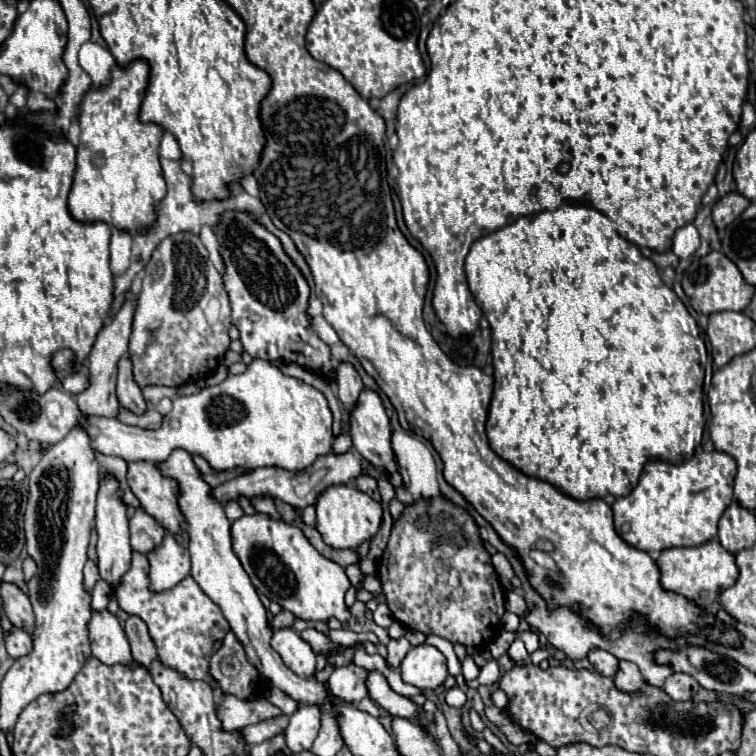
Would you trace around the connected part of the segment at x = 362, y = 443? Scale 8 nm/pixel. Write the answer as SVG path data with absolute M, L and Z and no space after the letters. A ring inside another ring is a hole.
M363 390L361 396L359 396L359 404L351 410L349 414L349 422L351 422L351 436L353 436L353 446L355 450L377 470L381 472L389 482L391 486L397 490L401 486L405 486L401 474L399 474L399 468L397 468L397 460L395 460L395 454L391 450L391 426L389 426L389 418L385 414L385 408L381 404L381 398L371 392L371 390Z

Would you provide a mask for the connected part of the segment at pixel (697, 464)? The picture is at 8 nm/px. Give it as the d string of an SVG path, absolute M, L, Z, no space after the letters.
M698 449L693 458L683 464L647 462L641 472L639 484L631 490L631 494L617 498L615 504L611 506L615 516L615 530L627 544L645 550L651 556L657 556L661 550L673 546L699 546L707 540L713 540L717 536L717 522L733 500L735 472L737 472L735 460L719 450L705 452Z

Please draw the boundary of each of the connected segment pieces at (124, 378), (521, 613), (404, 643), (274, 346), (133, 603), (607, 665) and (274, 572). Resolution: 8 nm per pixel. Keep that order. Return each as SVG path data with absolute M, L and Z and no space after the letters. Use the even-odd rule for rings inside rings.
M123 356L119 360L119 376L117 376L117 400L119 404L133 412L133 414L145 414L147 410L147 402L141 394L141 388L133 382L133 374L131 374L131 360L127 356Z
M509 592L507 598L505 598L505 608L509 612L515 612L521 620L525 618L525 612L527 612L527 604L525 604L525 598L517 592Z
M407 638L391 640L391 642L387 644L387 650L389 650L389 658L387 658L387 662L389 662L393 668L399 668L399 664L401 664L401 660L405 658L405 654L409 652L409 648L411 648L411 644L409 644Z
M227 212L217 226L217 240L225 258L225 288L231 300L231 318L241 334L241 344L253 358L295 362L333 380L329 346L307 328L305 312L309 286L291 258L283 252L277 236L267 232L245 212Z
M133 552L131 570L123 576L121 586L115 590L121 610L129 614L137 614L143 622L147 622L151 630L153 628L157 630L149 634L157 646L159 660L163 666L179 672L187 680L205 680L213 686L215 682L211 680L207 672L209 658L211 658L211 652L219 648L225 632L229 630L229 624L223 618L221 608L199 588L199 584L193 578L183 580L181 584L177 584L175 588L167 592L153 594L145 582L145 566L147 566L147 558Z
M595 650L595 652L591 652L591 656L587 656L587 658L589 658L589 662L593 664L593 668L595 668L599 674L603 674L603 676L613 678L613 676L617 674L617 670L619 670L619 660L617 660L613 654L605 652L605 650Z
M245 514L233 522L231 536L233 550L245 572L251 576L253 586L271 602L277 602L295 618L309 622L327 622L331 618L347 622L351 618L349 606L345 604L345 594L351 588L351 582L345 570L315 552L299 526L271 520L267 514Z

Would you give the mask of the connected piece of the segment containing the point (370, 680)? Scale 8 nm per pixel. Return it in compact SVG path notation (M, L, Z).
M369 670L367 672L367 680L365 680L365 686L369 690L369 698L379 706L383 708L385 712L389 712L391 716L399 716L399 718L407 718L407 720L413 720L415 724L423 726L427 732L431 726L435 726L435 720L431 716L427 716L427 712L423 710L423 706L415 704L411 698L407 696L401 696L397 694L387 678L379 672L379 670Z

